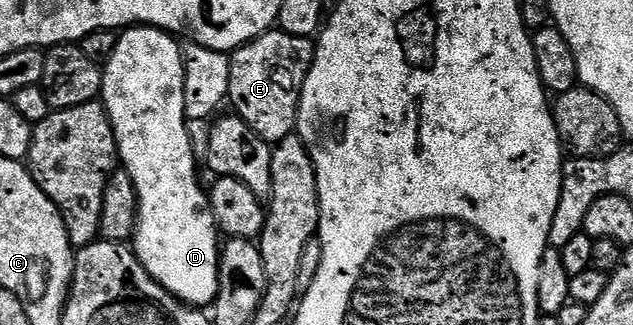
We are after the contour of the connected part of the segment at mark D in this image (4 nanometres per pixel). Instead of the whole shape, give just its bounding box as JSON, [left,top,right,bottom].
[102,27,222,307]

